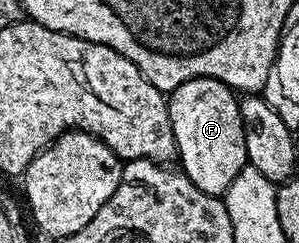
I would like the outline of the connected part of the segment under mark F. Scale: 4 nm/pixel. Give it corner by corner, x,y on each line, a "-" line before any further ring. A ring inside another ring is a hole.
197,77
179,81
168,93
170,122
178,148
177,160
182,161
181,172
186,174
200,191
222,197
226,189
240,175
248,163
246,129
242,125
242,107
235,90
211,77

